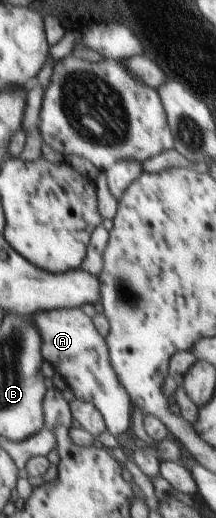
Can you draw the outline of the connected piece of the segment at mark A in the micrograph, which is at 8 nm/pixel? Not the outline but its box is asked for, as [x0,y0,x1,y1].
[32,308,131,439]

